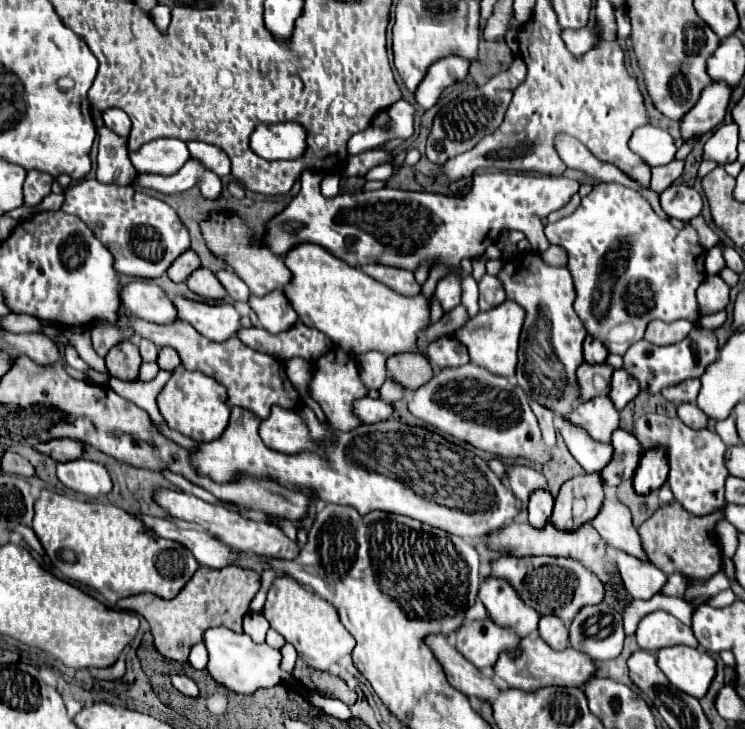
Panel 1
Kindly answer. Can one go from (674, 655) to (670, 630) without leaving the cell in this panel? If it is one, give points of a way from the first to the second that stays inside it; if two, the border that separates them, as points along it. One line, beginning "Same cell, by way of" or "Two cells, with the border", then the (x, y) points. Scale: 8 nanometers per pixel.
Two cells, with the border (655, 654), (657, 653), (657, 650), (660, 650), (661, 648), (676, 646), (677, 644), (684, 644), (685, 646), (699, 648)

